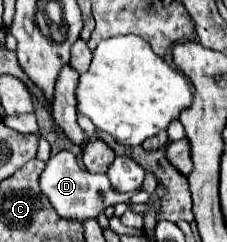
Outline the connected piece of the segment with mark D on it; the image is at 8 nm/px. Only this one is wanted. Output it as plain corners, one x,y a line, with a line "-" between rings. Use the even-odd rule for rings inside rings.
59,151
47,161
45,171
41,173
41,191
51,201
51,205
57,209
61,217
75,219
75,221
97,217
105,207
127,201
127,195
117,195
111,191
111,183
105,173
83,171
77,165
77,159
71,151

